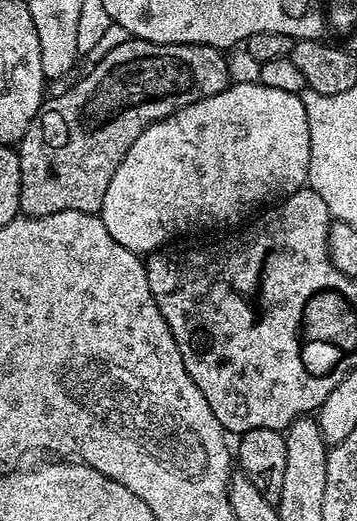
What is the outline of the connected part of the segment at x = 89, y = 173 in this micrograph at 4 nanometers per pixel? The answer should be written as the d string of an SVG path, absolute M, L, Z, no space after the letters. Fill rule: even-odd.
M125 37L122 40L122 43L115 44L70 91L65 91L62 95L55 96L54 99L52 97L46 98L41 110L33 119L33 124L25 131L23 138L19 140L19 158L21 160L20 210L26 216L50 215L56 211L100 212L103 197L107 193L107 185L111 185L111 177L115 173L115 169L119 169L123 157L129 152L131 145L135 145L135 141L145 132L147 127L151 126L152 123L157 123L160 119L174 115L176 111L191 105L195 101L206 99L215 93L223 93L223 89L227 89L230 85L228 58L216 47L199 45L198 43L152 43L132 37Z

